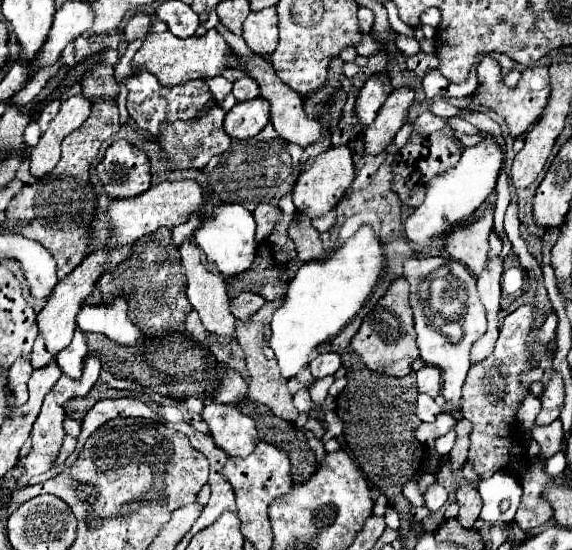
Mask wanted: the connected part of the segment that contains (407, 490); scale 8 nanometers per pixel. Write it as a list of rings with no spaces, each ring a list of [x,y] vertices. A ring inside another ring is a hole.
[[[408,481],[406,485],[403,485],[402,495],[408,499],[413,507],[421,507],[424,505],[423,495],[420,495],[418,483],[414,483],[414,481]]]

